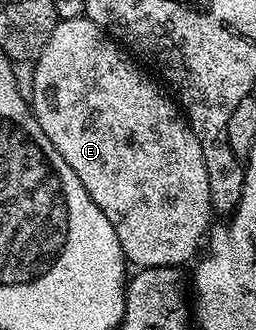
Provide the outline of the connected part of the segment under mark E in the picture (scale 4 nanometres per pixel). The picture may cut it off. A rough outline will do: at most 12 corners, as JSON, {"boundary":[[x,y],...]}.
{"boundary":[[87,16],[30,107],[137,269],[214,219],[177,101]]}

